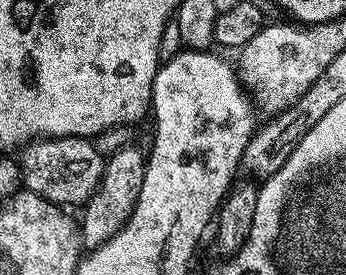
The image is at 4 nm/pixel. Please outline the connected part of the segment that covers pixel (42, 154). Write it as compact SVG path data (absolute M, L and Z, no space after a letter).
M86 137L39 139L21 148L22 187L59 205L85 205L101 181L104 155Z

